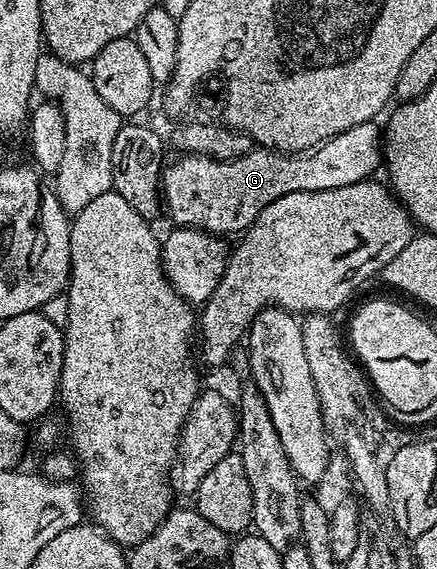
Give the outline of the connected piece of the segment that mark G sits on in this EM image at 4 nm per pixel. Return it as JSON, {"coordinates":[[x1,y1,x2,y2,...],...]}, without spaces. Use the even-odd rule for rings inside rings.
{"coordinates":[[362,122,362,126,350,126,350,130,342,130,342,134,338,134,334,138,330,138,324,144,313,148,311,152,277,152,270,148,262,148,259,146,253,147,251,152,242,154,242,158,234,158,233,160,214,160,210,156,197,156,195,154,180,154,180,157,173,162,172,165,165,167,162,172,162,200,166,205,166,216,173,221,173,225,182,228,200,228,204,232,213,234,229,234,228,232,236,232,235,234,243,233,245,228,249,228,256,216,266,206,270,206,270,202,274,202,278,198,282,198,286,194,294,194,295,192,313,192,314,190,334,190,338,186,350,186,354,182,362,182,369,179,373,175,372,171,376,167,381,167,382,164,382,128,376,122]]}

